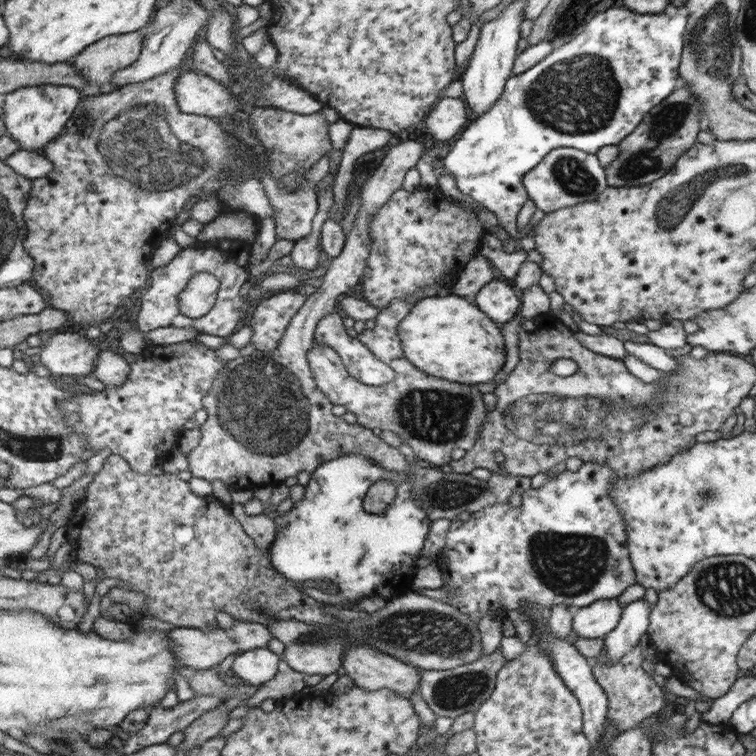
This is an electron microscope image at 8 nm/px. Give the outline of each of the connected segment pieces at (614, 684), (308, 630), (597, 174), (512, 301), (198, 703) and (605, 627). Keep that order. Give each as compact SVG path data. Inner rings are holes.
M632 646L619 661L606 663L605 647L590 659L593 675L603 688L605 697L608 698L608 722L618 733L633 729L641 720L658 714L665 706L665 692L659 688L647 672L641 670L641 647Z
M406 591L393 596L383 608L361 615L358 619L342 621L336 626L287 619L266 627L272 638L283 644L282 659L289 668L305 676L317 674L325 677L335 673L343 663L344 651L352 642L375 645L381 652L418 670L449 670L469 664L483 654L477 622L468 613L459 612L449 603L433 600L421 591Z
M561 147L549 151L540 164L523 176L523 185L536 210L549 214L560 208L575 206L596 198L605 185L605 170L594 153L581 149Z
M497 280L487 282L481 287L473 297L473 303L485 313L485 316L498 323L507 322L519 308L519 300L513 294L513 290L505 282Z
M193 696L194 699L178 704L170 709L156 707L150 711L148 724L133 735L122 748L124 755L135 754L144 748L166 743L174 732L183 731L193 720L221 705L225 697Z
M616 598L578 607L573 615L573 632L581 638L603 638L617 624L621 611L621 604Z

